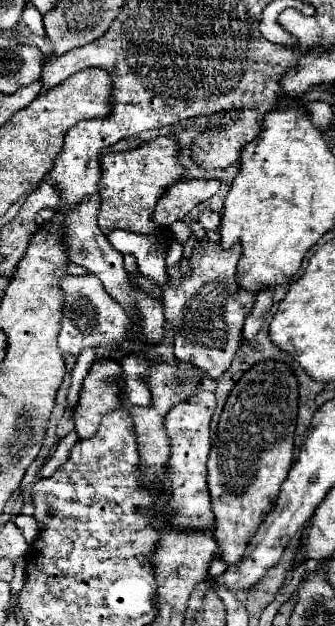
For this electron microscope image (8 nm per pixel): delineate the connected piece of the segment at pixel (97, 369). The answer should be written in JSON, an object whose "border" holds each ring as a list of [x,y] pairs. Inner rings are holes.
{"border":[[[99,359],[91,365],[87,379],[83,381],[79,407],[73,415],[75,431],[81,439],[93,437],[101,417],[119,407],[119,379],[123,369],[113,359]]]}

